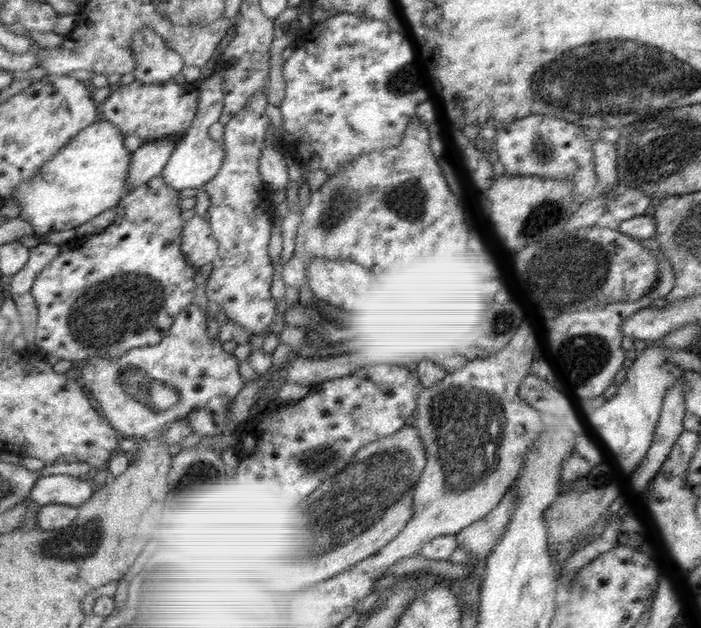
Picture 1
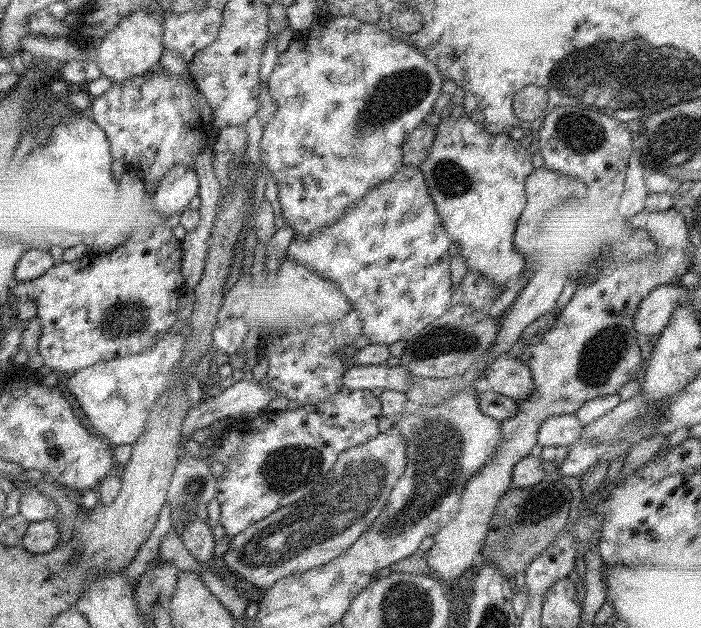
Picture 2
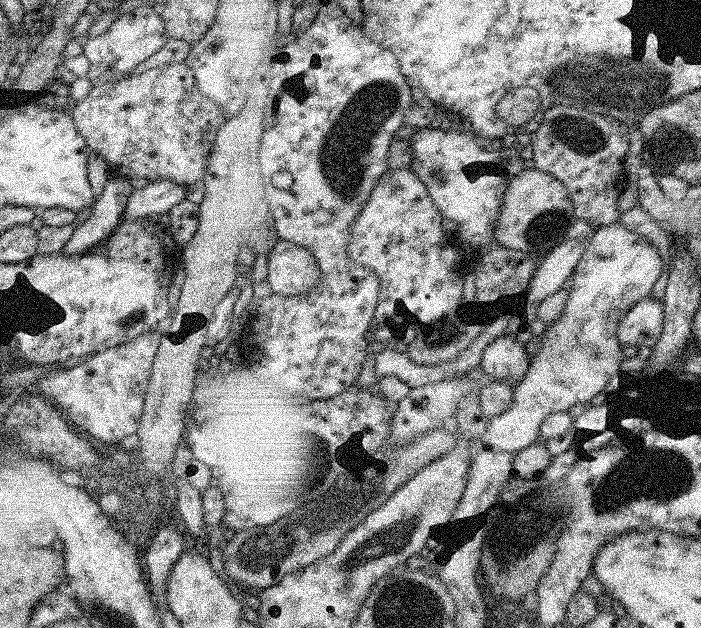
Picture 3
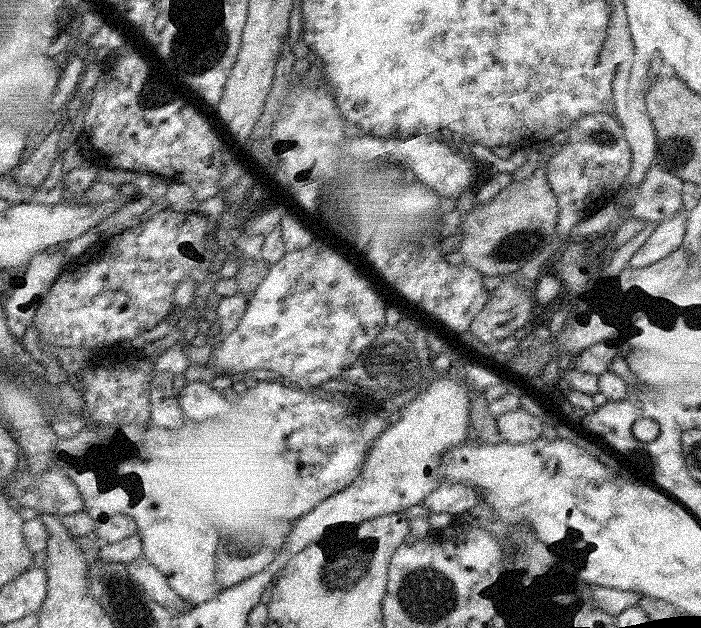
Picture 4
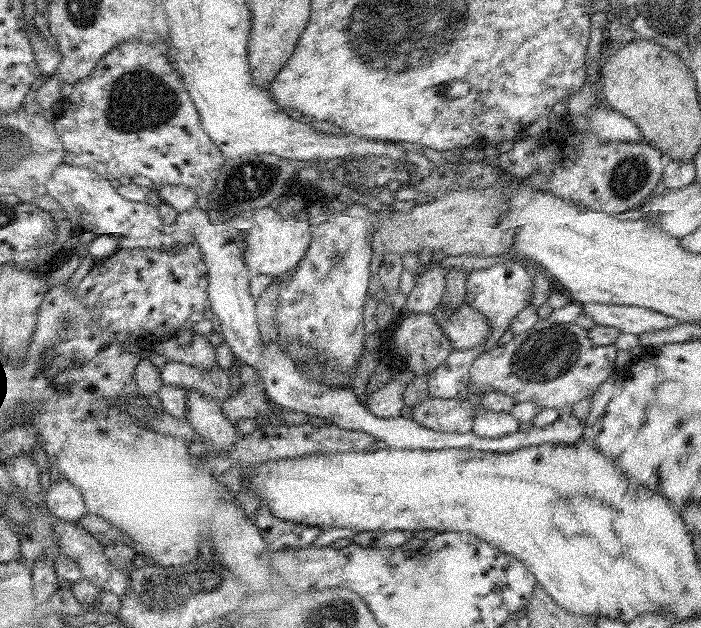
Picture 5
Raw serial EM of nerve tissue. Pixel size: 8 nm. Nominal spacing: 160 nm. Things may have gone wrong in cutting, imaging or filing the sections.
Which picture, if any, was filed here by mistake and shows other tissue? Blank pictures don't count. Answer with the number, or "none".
none

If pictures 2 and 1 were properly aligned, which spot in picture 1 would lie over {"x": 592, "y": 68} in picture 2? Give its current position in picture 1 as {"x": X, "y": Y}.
{"x": 564, "y": 76}

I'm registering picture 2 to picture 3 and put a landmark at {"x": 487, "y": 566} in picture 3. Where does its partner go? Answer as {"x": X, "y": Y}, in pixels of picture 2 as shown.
{"x": 479, "y": 561}

